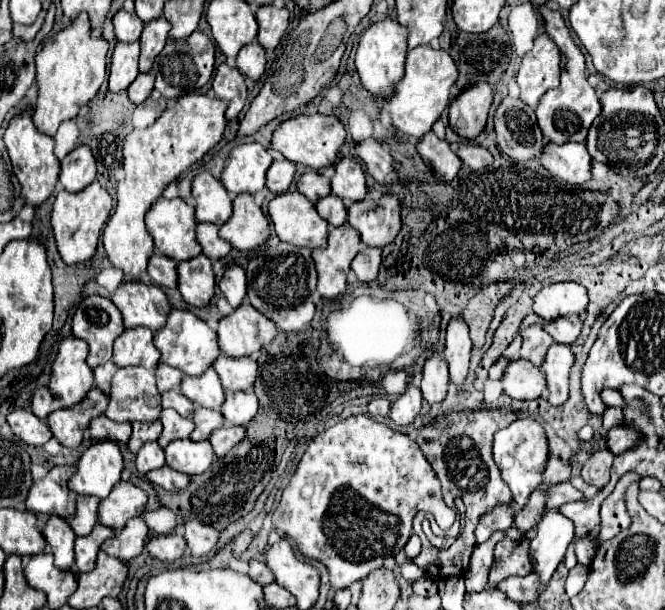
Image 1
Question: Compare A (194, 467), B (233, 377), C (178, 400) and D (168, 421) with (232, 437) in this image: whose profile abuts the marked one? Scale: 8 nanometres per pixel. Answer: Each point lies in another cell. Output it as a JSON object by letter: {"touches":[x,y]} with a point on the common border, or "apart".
{"A":{"touches":[212,447]},"B":"apart","C":"apart","D":"apart"}

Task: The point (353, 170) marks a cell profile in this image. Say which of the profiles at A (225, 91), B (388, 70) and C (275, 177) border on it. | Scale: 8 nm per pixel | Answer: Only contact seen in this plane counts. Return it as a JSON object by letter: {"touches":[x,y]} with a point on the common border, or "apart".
{"A":"apart","B":"apart","C":"apart"}

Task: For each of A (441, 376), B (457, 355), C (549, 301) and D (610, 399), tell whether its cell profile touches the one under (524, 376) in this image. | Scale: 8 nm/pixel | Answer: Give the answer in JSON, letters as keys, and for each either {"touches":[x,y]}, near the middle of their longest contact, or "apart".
{"A":"apart","B":"apart","C":"apart","D":"apart"}

